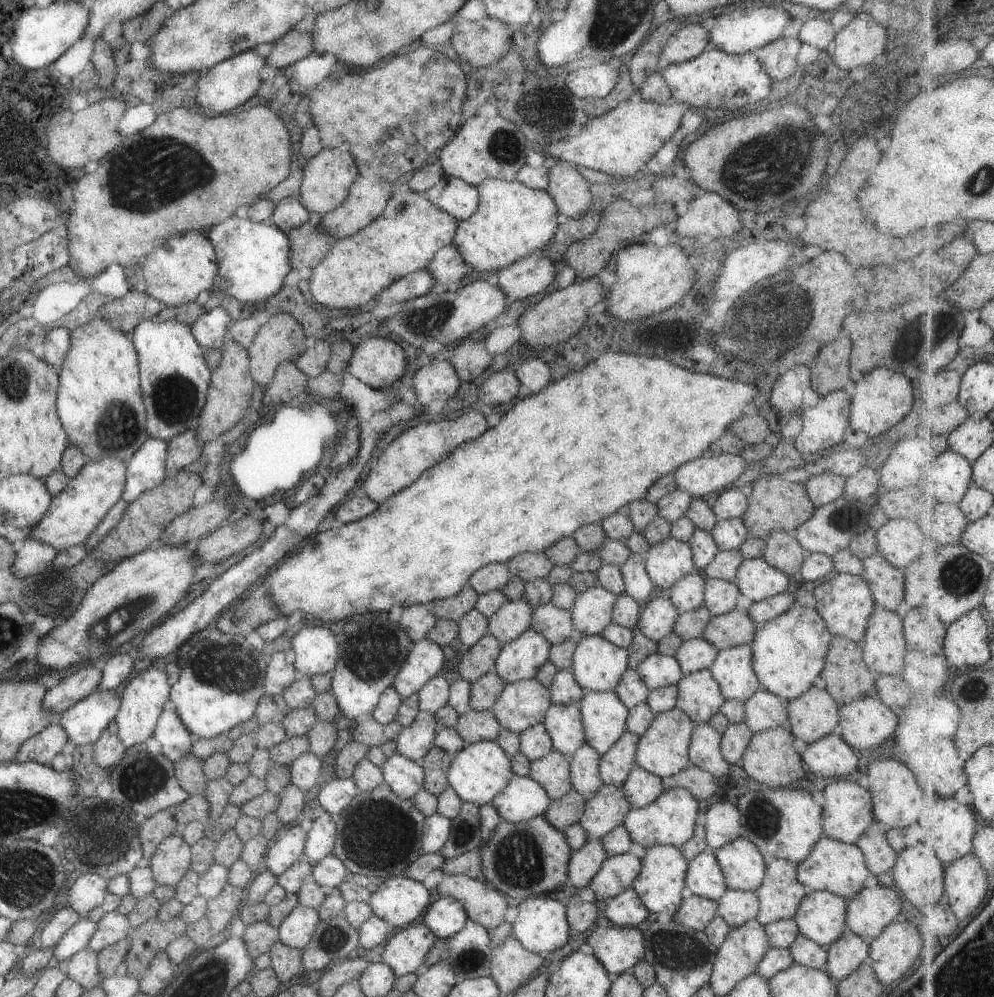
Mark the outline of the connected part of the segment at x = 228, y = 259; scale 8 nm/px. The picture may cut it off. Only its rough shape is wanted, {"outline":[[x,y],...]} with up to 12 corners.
{"outline":[[298,197],[265,221],[231,215],[205,234],[209,291],[263,302],[291,270],[286,233],[307,221]]}

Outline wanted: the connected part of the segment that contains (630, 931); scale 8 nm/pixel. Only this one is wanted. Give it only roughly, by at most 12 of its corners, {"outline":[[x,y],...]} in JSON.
{"outline":[[597,925],[585,939],[610,977],[644,958],[637,927]]}

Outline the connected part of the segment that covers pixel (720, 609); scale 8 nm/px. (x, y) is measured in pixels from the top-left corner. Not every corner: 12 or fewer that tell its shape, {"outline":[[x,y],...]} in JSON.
{"outline":[[704,577],[702,605],[711,617],[733,609],[734,582]]}

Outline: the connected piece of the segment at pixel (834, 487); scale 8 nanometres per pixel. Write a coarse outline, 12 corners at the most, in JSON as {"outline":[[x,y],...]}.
{"outline":[[821,473],[804,487],[814,507],[842,496],[846,477]]}

